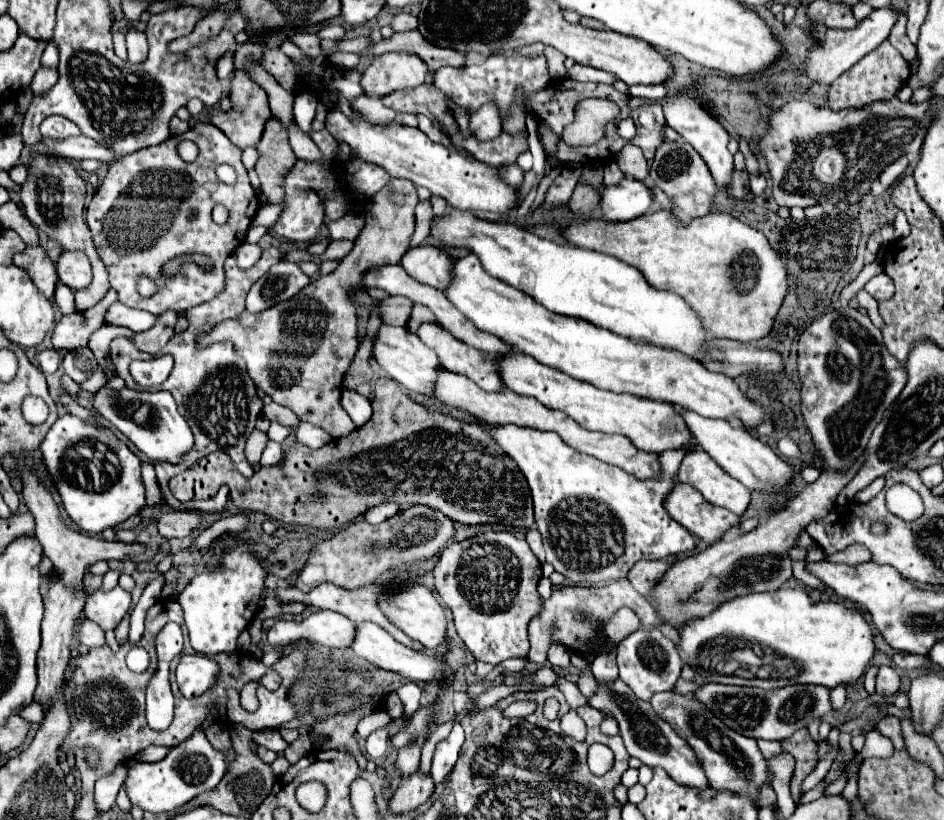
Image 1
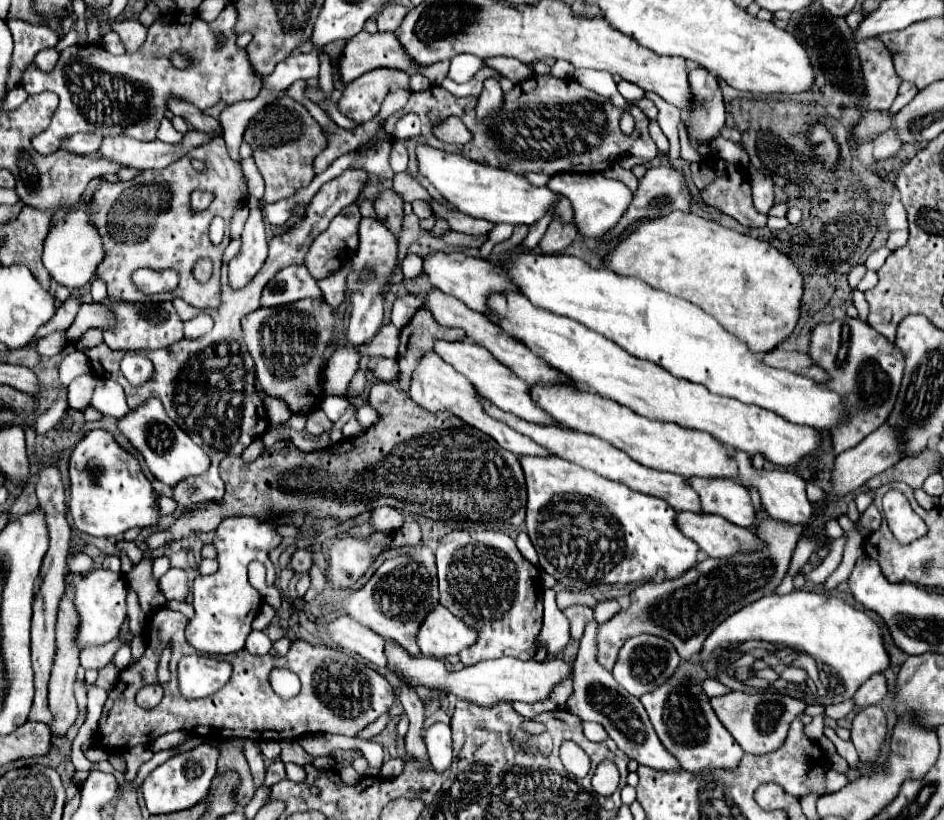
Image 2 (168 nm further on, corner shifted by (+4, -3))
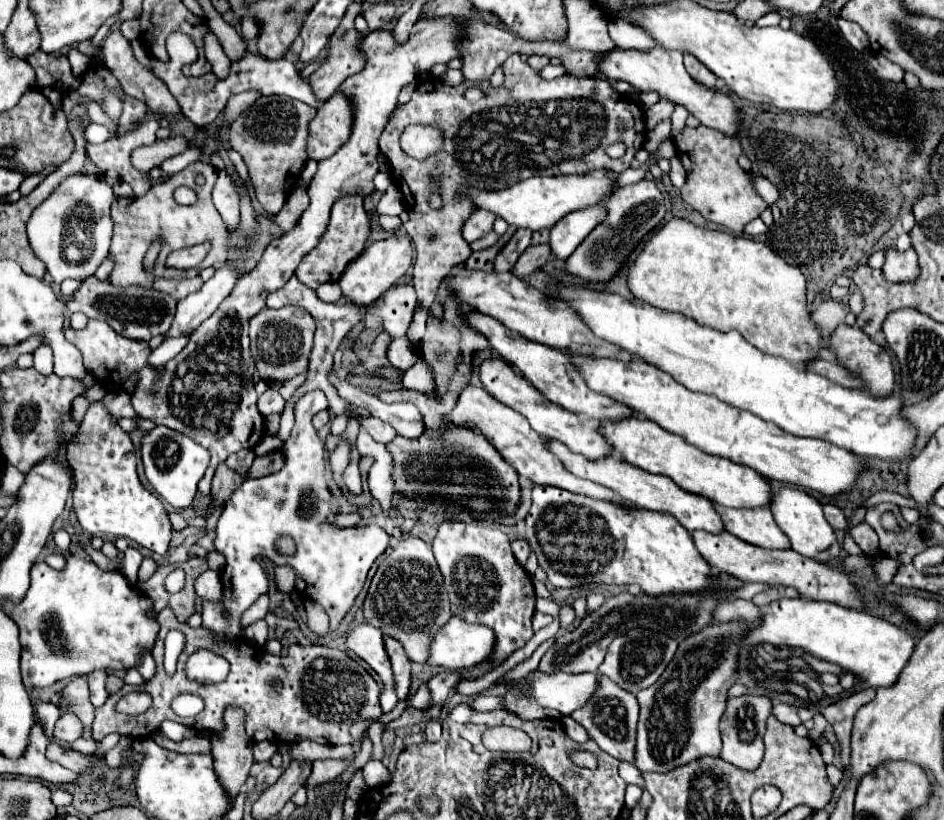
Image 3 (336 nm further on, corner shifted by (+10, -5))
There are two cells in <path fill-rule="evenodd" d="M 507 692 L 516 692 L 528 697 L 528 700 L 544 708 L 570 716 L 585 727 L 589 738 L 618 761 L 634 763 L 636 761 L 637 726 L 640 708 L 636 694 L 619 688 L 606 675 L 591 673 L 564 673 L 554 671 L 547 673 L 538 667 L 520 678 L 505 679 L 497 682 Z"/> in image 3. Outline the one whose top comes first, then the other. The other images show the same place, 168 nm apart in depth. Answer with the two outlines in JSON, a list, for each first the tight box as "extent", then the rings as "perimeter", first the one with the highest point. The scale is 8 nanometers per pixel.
[{"extent":[497,667,598,716],"perimeter":[[[538,667],[528,674],[520,678],[505,679],[504,682],[497,682],[497,685],[502,685],[507,692],[516,692],[528,697],[528,700],[541,705],[544,708],[559,712],[562,716],[571,716],[575,709],[579,709],[584,705],[584,702],[591,698],[595,693],[598,684],[598,672],[591,673],[564,673],[564,671],[554,671],[547,673]]]},{"extent":[571,674,640,763],"perimeter":[[[598,674],[596,691],[584,705],[571,713],[571,718],[585,727],[589,738],[599,745],[600,749],[609,753],[618,761],[634,763],[636,761],[637,726],[640,708],[636,694],[628,693],[619,688],[606,675]]]}]

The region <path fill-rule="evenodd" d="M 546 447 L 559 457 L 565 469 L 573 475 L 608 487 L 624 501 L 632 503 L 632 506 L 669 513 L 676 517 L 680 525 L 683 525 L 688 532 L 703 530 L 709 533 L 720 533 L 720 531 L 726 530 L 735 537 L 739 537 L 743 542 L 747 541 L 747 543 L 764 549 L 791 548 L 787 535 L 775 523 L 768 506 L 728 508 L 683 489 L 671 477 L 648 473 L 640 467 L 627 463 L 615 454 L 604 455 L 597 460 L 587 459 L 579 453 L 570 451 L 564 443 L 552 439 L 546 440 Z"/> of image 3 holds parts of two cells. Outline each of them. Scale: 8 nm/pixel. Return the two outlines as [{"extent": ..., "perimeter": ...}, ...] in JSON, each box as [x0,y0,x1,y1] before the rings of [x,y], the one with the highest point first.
[{"extent":[546,440,724,533],"perimeter":[[[546,440],[546,447],[551,453],[559,457],[565,469],[570,473],[594,481],[599,485],[603,485],[603,487],[608,487],[622,497],[624,501],[632,503],[632,506],[669,513],[676,517],[680,525],[683,525],[688,532],[703,530],[709,533],[720,533],[720,531],[724,530],[723,522],[715,512],[712,502],[706,497],[683,489],[671,477],[648,473],[640,467],[627,463],[627,461],[615,456],[615,454],[604,455],[597,460],[587,459],[587,457],[579,453],[570,451],[564,443],[557,440]]]},{"extent":[712,503,791,549],"perimeter":[[[720,503],[712,505],[723,522],[724,530],[764,549],[791,548],[787,535],[779,529],[770,507],[728,508]]]}]

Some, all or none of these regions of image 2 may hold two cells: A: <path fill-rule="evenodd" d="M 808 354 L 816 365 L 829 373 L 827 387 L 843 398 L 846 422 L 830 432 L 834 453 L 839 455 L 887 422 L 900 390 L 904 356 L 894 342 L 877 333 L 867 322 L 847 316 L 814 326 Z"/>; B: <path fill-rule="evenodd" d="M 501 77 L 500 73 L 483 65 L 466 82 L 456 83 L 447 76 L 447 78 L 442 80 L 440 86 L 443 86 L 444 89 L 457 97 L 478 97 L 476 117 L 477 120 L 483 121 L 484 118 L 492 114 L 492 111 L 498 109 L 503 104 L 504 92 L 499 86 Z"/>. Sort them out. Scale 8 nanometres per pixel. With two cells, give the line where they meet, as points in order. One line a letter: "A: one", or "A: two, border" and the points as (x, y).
A: one
B: two, border (498, 80), (495, 77), (488, 77), (483, 82), (478, 98)

